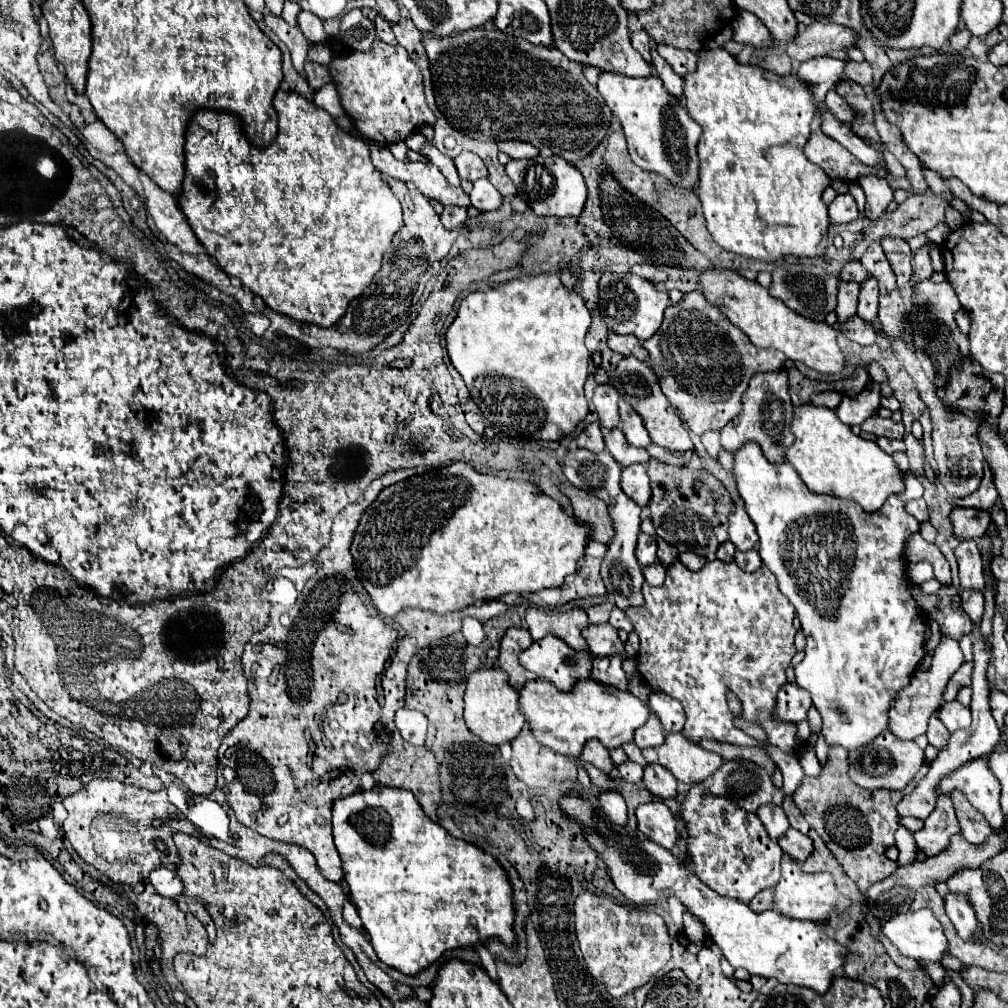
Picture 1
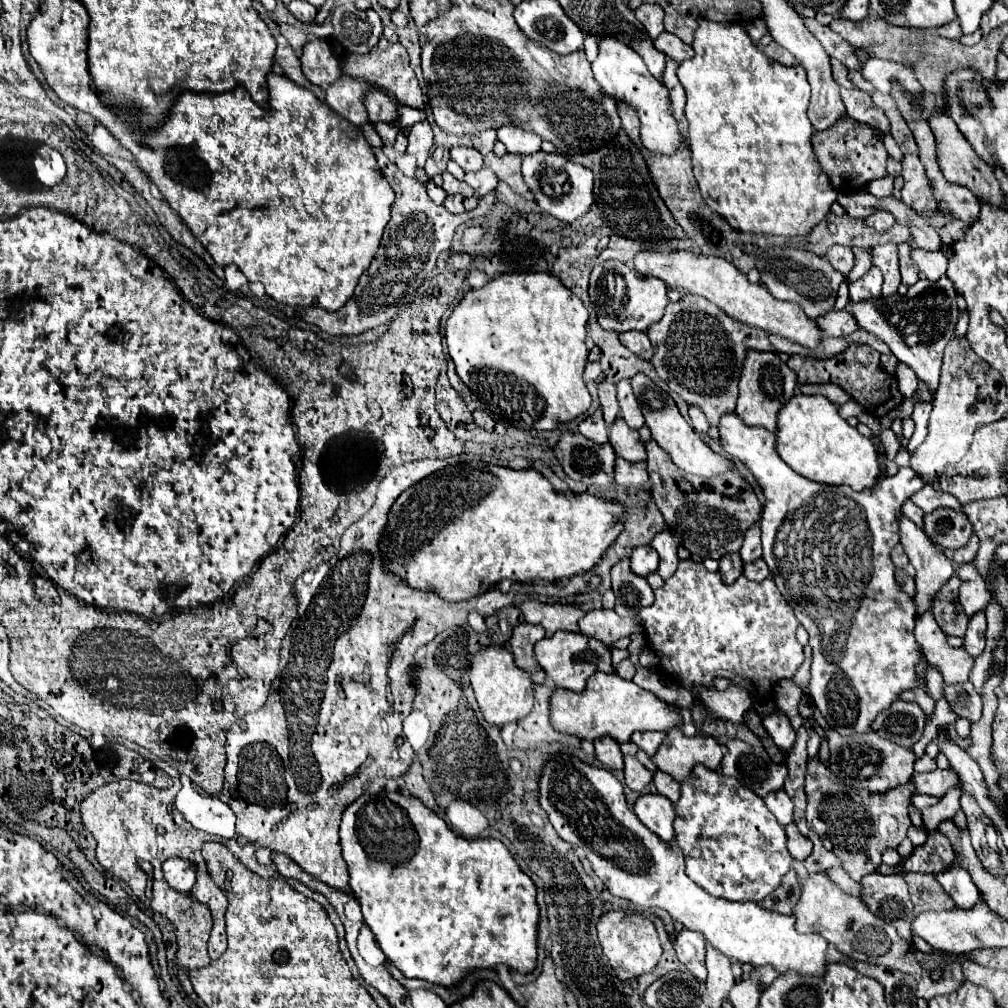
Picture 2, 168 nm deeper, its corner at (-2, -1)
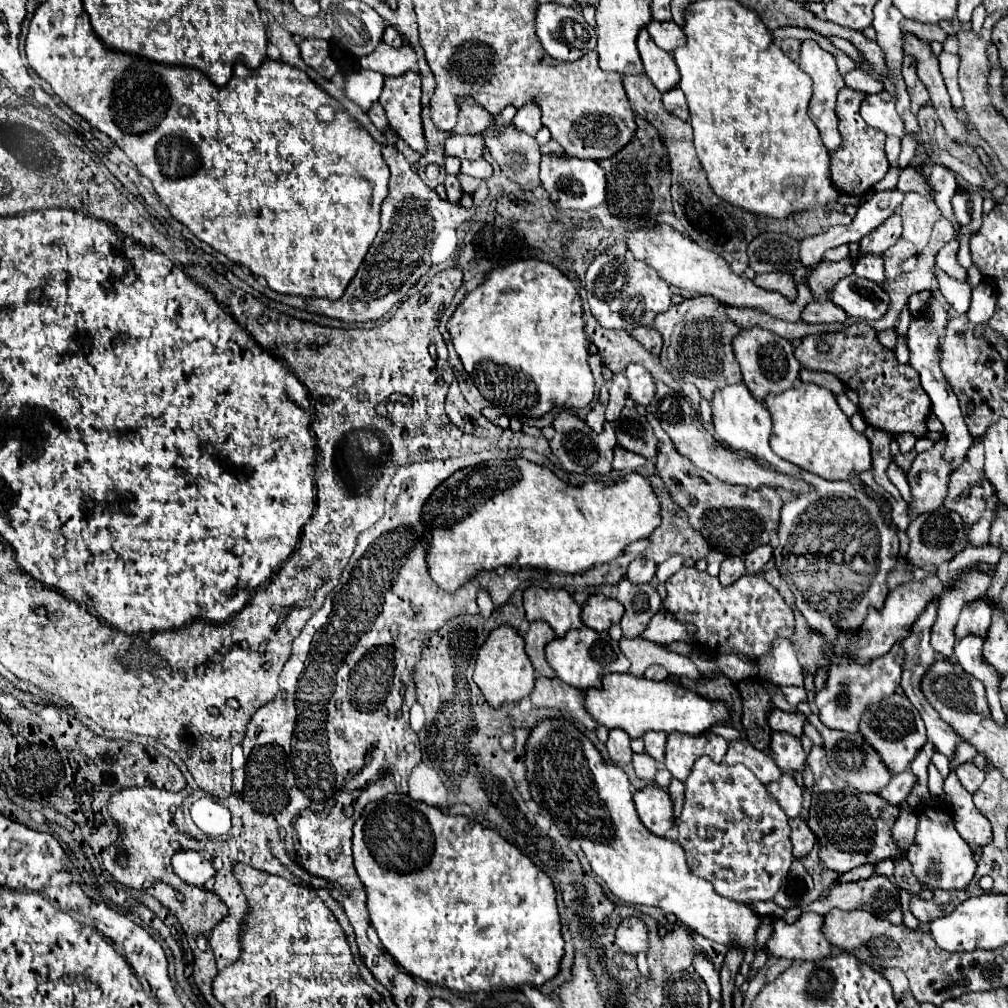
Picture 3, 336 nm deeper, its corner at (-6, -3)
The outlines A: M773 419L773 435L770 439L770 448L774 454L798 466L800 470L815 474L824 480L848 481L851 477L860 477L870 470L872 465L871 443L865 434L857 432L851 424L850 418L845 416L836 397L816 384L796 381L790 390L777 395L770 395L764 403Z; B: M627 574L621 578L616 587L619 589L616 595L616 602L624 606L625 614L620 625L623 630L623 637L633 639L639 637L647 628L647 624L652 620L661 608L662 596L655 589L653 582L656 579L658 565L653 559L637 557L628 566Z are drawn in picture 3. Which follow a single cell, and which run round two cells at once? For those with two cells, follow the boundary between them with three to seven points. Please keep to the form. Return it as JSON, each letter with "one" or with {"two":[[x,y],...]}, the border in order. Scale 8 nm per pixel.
{"A":"one","B":{"two":[[625,575],[636,583],[652,583]]}}

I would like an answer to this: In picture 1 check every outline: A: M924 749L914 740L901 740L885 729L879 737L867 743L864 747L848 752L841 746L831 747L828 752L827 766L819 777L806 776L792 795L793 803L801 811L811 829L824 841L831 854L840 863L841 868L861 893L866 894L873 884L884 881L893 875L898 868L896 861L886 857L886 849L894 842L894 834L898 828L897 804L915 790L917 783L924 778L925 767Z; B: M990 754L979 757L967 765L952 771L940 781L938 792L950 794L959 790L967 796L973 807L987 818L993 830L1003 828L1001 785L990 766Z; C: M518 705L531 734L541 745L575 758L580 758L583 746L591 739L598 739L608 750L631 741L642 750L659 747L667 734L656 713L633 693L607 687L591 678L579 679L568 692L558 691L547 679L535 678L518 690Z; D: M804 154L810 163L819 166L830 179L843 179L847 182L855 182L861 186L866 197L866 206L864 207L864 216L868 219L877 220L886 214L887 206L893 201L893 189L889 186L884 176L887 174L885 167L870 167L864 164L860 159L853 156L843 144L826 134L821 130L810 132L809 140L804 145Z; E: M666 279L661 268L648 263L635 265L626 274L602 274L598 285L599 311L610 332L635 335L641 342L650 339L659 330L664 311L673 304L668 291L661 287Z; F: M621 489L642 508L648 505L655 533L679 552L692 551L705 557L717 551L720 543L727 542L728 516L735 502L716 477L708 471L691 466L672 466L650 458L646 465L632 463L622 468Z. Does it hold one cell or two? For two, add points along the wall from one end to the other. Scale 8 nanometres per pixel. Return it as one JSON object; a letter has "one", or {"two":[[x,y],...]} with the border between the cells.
{"A":{"two":[[849,752],[847,775],[864,789],[900,790],[924,767]]},"B":"one","C":{"two":[[650,711],[646,720],[634,731],[633,740]]},"D":{"two":[[883,177],[874,174],[861,174],[853,181]]},"E":{"two":[[629,272],[637,274],[660,287]]},"F":{"two":[[646,465],[646,473],[649,477],[651,488],[648,504]]}}

